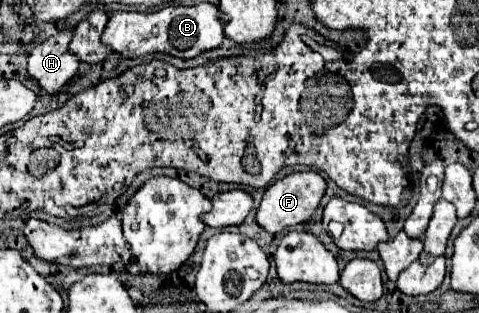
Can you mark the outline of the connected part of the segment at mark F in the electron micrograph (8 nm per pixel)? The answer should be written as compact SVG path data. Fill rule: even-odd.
M301 171L301 173L291 173L279 181L275 181L273 185L269 185L263 193L261 205L257 209L257 223L267 229L269 233L279 233L285 227L297 225L307 221L315 209L319 207L319 201L325 193L325 179L317 173L317 171Z

